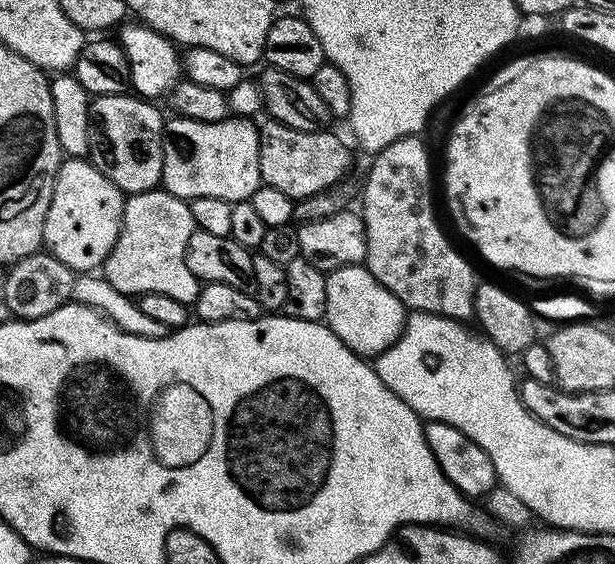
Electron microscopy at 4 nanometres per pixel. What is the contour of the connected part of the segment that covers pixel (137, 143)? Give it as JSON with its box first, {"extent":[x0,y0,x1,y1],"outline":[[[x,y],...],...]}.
{"extent":[89,92,165,196],"outline":[[[131,92],[118,94],[117,96],[94,96],[89,104],[89,160],[114,186],[127,196],[156,189],[160,185],[163,176],[163,165],[159,162],[159,159],[163,157],[163,124],[165,118],[164,115],[159,115],[159,110],[155,106],[158,105],[152,104],[150,101],[144,100]]]}

